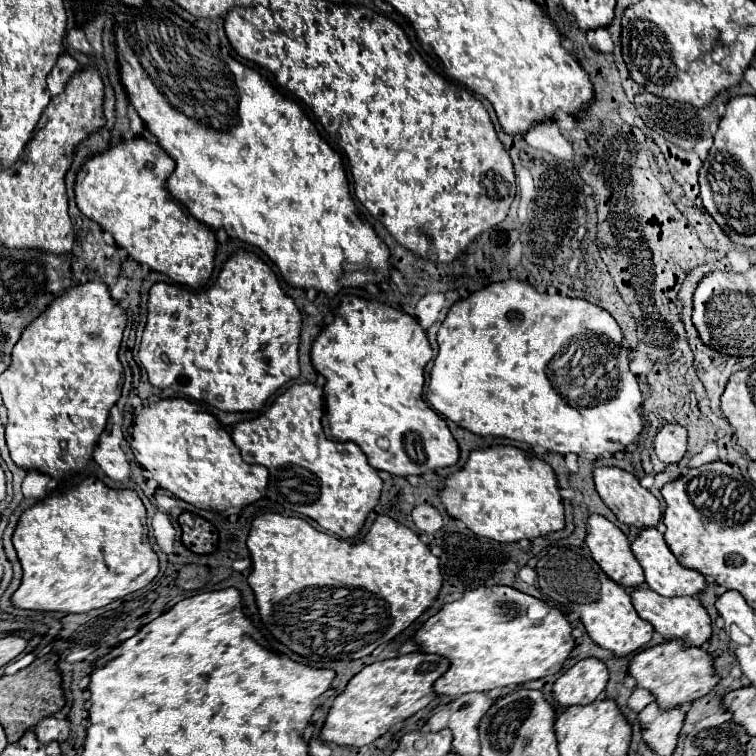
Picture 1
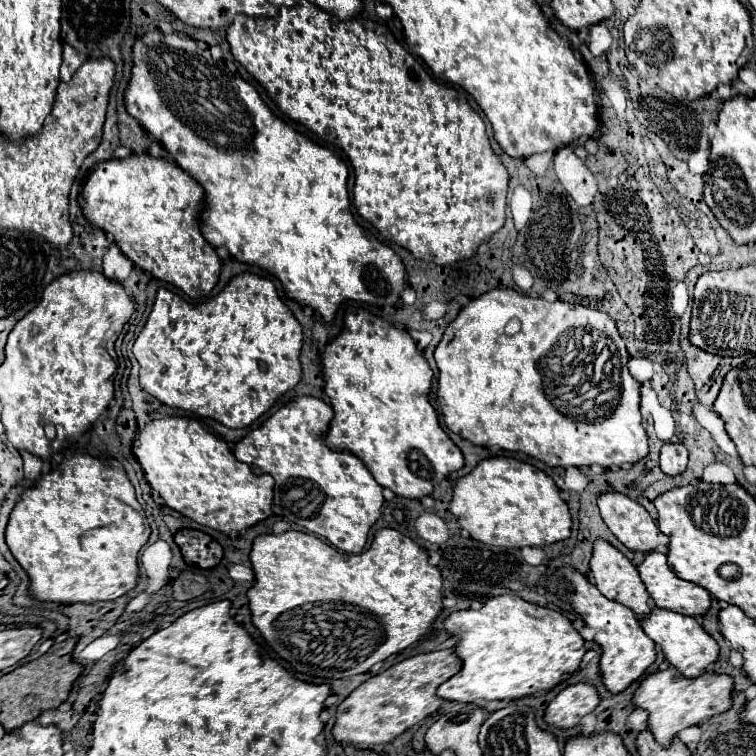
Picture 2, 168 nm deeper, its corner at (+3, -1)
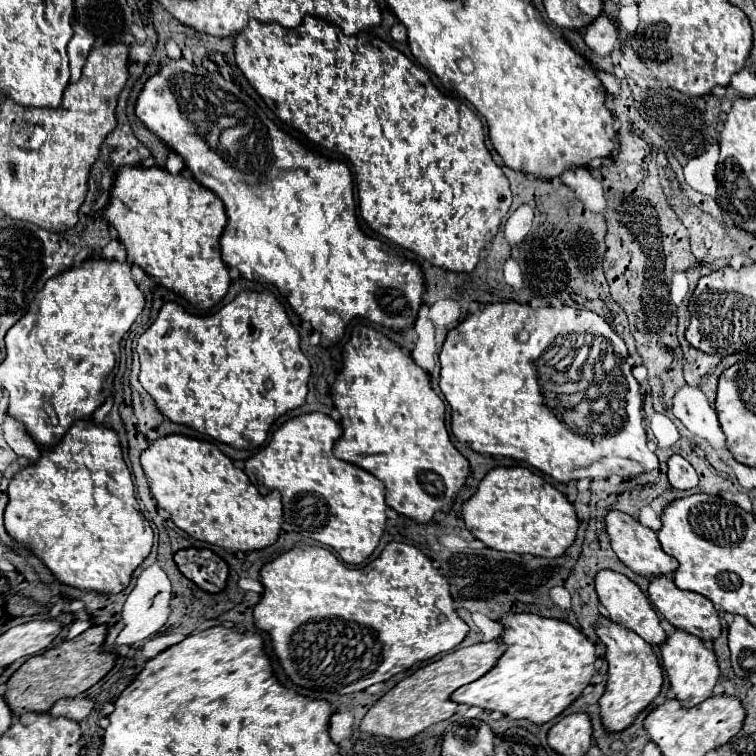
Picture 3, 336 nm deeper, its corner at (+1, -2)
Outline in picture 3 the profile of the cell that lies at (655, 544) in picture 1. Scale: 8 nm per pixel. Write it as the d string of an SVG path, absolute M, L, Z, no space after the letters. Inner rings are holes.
M654 577L654 581L650 581L648 597L650 597L650 603L656 607L656 611L662 613L670 621L672 627L676 627L684 633L696 635L702 641L714 641L720 637L720 617L712 605L712 601L708 601L706 597L702 597L698 593L678 589L674 585L672 577Z

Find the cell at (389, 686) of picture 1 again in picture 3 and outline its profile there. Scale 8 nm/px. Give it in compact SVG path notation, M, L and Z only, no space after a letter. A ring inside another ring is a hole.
M494 639L488 643L476 643L472 647L450 651L442 659L436 659L436 661L424 665L422 669L418 669L410 677L402 679L394 689L390 689L384 697L380 697L376 701L376 705L362 719L360 731L378 735L378 737L390 737L390 739L410 739L410 737L422 733L424 729L428 729L430 725L450 719L458 707L450 699L450 695L458 687L468 685L468 683L476 681L478 677L486 675L496 665L496 661L504 653L504 649L506 647L504 647L502 639Z

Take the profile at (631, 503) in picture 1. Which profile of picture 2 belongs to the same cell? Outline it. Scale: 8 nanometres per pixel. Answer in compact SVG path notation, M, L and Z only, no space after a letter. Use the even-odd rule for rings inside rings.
M606 490L598 496L600 516L612 534L630 550L664 550L668 538L658 530L650 512L618 490Z

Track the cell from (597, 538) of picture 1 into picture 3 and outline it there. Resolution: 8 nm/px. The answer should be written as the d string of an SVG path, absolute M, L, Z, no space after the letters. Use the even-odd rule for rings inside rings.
M602 571L598 573L596 577L596 593L598 593L598 599L600 603L608 609L610 613L610 619L630 631L634 631L636 635L640 635L644 641L648 641L652 647L658 647L666 641L666 633L660 625L660 619L654 611L654 607L650 605L648 597L624 575L618 575L618 573L610 573L610 571Z

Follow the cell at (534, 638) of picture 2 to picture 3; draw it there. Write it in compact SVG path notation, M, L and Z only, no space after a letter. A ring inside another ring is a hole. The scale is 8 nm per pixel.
M518 613L504 615L500 623L506 627L502 635L506 651L498 659L498 665L486 673L486 677L454 691L452 701L476 705L486 711L500 711L510 719L528 719L534 725L544 725L570 707L590 685L596 673L594 645L582 631L556 619Z

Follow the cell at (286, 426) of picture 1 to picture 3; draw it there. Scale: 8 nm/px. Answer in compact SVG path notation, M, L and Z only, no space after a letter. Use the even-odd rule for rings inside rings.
M308 413L286 421L278 431L274 431L270 443L258 451L258 455L246 461L246 475L250 477L252 485L258 487L262 495L270 491L280 491L282 505L284 505L284 525L282 531L286 533L300 533L310 537L330 549L334 549L346 565L360 565L366 561L372 551L378 547L378 541L386 527L386 489L382 481L374 475L368 475L364 469L350 465L342 459L336 459L332 453L334 443L340 439L342 429L324 413Z

